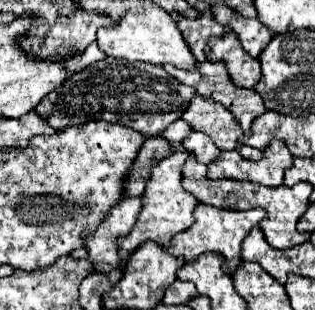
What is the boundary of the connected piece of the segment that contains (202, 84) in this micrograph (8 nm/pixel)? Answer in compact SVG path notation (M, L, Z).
M203 61L203 63L197 63L197 71L183 71L183 69L177 69L173 65L165 65L163 67L171 77L175 77L179 83L183 85L191 85L197 95L201 95L203 99L213 99L215 103L221 103L225 109L229 109L235 117L235 121L239 123L243 135L249 135L249 129L251 129L251 123L255 117L263 115L265 113L265 105L259 97L259 93L255 93L253 89L237 89L231 81L229 81L229 75L225 73L225 65L219 63L211 63L211 61Z

